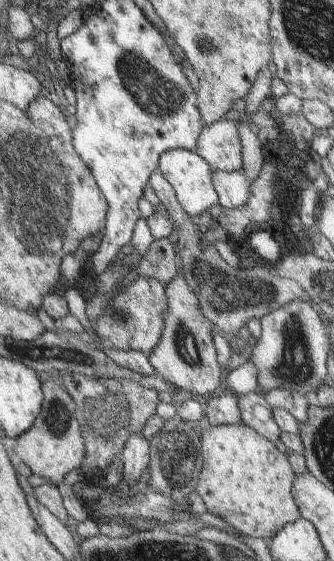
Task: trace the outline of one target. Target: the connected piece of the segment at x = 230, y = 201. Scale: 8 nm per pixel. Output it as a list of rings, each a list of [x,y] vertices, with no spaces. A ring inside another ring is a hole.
[[[218,171],[211,172],[213,190],[218,198],[218,204],[223,208],[239,208],[251,195],[251,185],[244,184],[245,172],[239,171]]]

